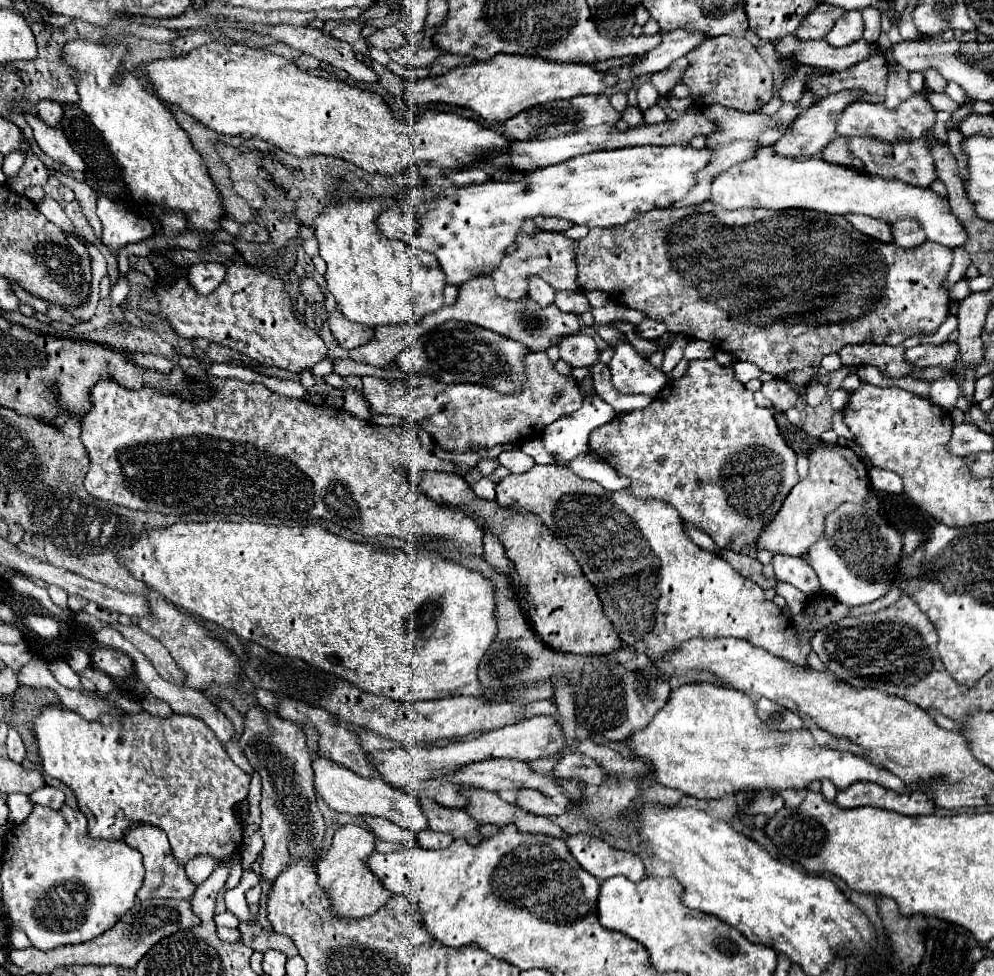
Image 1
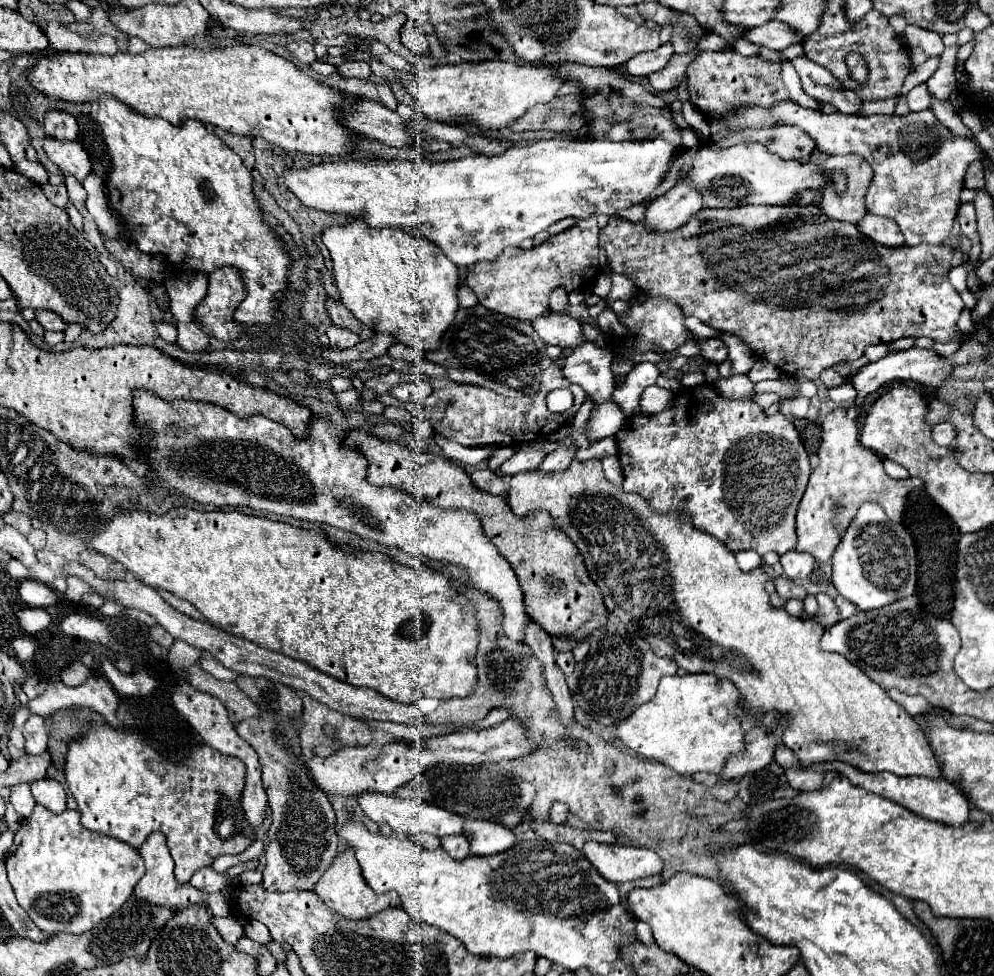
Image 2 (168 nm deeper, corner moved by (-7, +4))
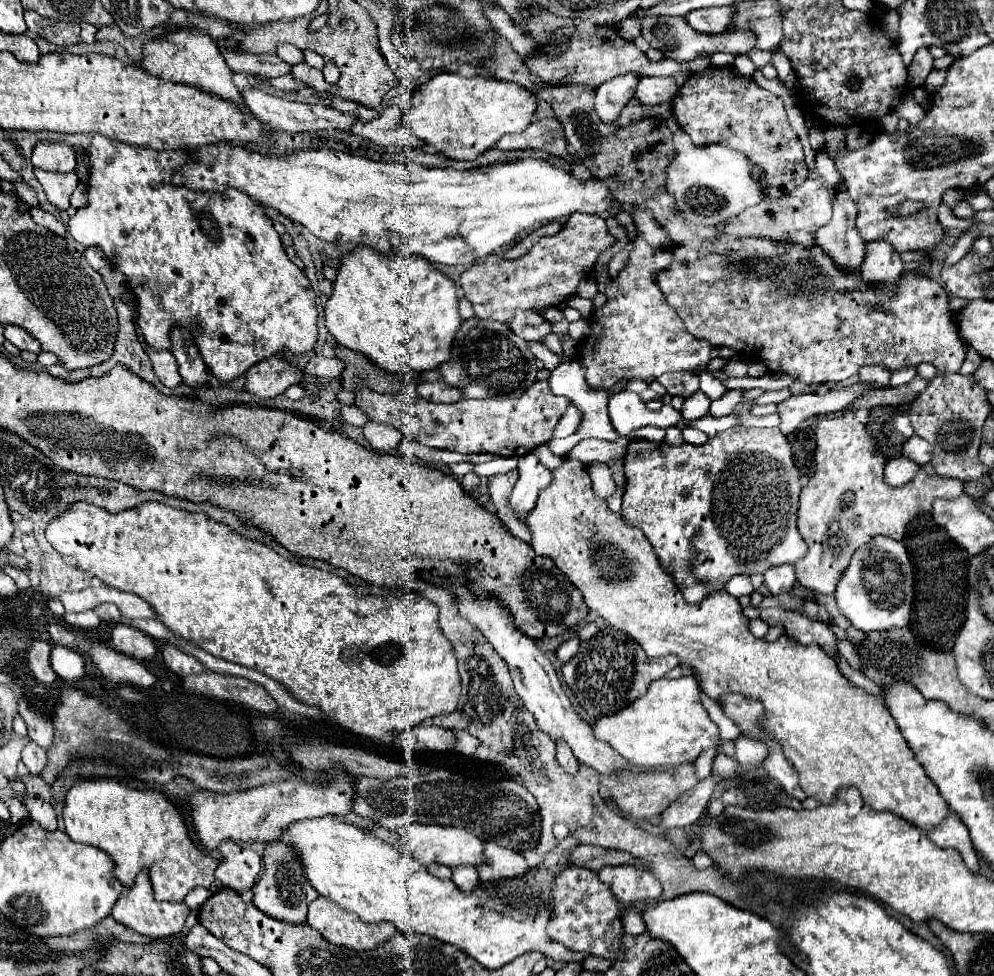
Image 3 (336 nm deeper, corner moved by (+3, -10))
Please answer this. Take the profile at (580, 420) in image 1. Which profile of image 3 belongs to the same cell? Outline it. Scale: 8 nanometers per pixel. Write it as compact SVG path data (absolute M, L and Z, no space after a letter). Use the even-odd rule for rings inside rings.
M527 453L518 461L518 481L510 495L510 507L518 519L526 515L538 497L538 493L552 483L552 471L539 463L533 453Z

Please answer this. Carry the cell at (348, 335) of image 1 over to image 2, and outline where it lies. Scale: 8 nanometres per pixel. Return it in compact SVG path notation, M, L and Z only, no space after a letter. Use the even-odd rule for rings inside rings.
M334 325L328 327L328 333L326 335L328 335L328 341L330 341L330 347L338 347L338 349L354 347L360 341L358 335L354 335L352 331L340 329L340 327L334 327Z

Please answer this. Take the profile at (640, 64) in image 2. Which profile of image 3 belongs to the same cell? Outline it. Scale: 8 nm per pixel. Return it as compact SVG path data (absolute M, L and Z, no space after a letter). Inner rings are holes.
M626 73L620 77L614 77L612 81L602 83L596 89L596 113L604 123L616 121L622 107L632 99L636 83L640 83L640 75L636 73Z

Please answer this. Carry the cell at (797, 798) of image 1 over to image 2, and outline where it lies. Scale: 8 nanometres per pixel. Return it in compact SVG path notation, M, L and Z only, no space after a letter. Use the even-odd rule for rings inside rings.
M790 767L786 771L786 778L788 783L798 791L814 791L822 785L822 773L818 771L802 771L802 769Z

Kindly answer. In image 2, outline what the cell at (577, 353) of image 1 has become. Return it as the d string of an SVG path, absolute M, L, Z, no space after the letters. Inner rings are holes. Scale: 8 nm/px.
M546 313L540 315L532 321L534 331L538 333L538 337L542 337L542 341L550 343L550 345L558 345L558 347L576 347L580 343L584 343L584 333L582 333L582 325L570 317L568 313Z

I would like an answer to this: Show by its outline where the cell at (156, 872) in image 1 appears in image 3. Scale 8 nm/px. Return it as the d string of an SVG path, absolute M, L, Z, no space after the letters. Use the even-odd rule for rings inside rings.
M146 869L140 871L140 875L136 877L134 885L130 887L130 891L124 891L120 895L120 899L116 901L116 907L112 909L112 917L118 923L134 929L136 933L148 935L152 939L168 937L172 933L180 933L184 929L184 921L186 921L188 913L190 913L190 909L184 903L158 903L154 899L154 889L152 889L152 883L150 883L150 873Z

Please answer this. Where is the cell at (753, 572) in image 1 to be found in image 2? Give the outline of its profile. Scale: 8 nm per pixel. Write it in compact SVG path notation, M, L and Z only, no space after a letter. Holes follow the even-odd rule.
M776 577L774 585L776 585L776 591L778 591L780 599L784 599L784 601L788 601L788 599L804 601L804 599L806 599L806 591L804 591L802 587L794 585L792 581L788 581L786 577Z

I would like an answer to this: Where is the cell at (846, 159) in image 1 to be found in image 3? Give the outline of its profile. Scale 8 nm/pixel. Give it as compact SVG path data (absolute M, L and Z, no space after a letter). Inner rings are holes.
M840 181L834 195L834 215L830 223L816 231L816 243L834 259L836 265L858 271L866 243L860 237L854 219L856 205L848 195L846 181Z

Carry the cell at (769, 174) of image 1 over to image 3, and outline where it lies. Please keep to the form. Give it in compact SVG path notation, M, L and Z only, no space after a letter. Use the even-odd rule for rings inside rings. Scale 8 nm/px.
M684 131L674 133L674 147L678 157L666 169L666 189L676 197L676 207L688 221L696 225L718 225L766 199L762 179L754 177L752 163L738 151L720 145L698 147Z

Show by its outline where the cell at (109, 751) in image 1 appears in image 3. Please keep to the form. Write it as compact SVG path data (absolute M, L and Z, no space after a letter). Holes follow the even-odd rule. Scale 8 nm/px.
M114 777L79 780L66 793L62 817L64 817L66 833L72 841L98 847L112 857L112 861L116 863L114 875L124 887L132 887L134 877L144 867L152 869L150 879L158 901L182 901L188 895L188 891L192 891L194 887L210 887L214 881L214 871L218 867L218 861L212 855L208 855L204 849L194 845L186 829L180 807L158 791L136 789L130 787L126 781Z

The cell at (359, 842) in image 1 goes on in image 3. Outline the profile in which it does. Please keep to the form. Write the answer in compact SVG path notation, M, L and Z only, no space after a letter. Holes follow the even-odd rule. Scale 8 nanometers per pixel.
M324 895L308 905L308 923L330 943L356 951L372 949L396 933L392 923L364 923Z

